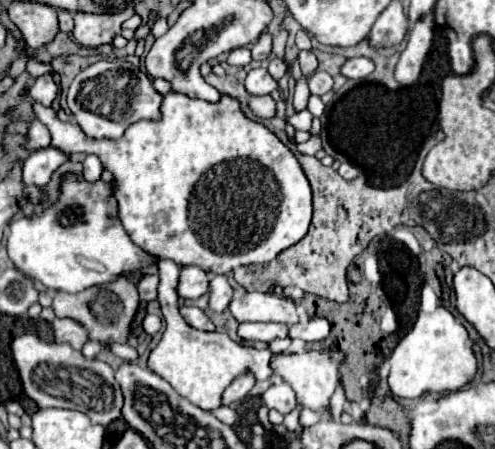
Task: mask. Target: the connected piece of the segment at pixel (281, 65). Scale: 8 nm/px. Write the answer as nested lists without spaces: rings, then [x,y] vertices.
[[[274,58],[270,64],[268,64],[268,72],[270,72],[270,76],[274,78],[274,80],[280,80],[284,74],[286,74],[286,62],[284,60],[280,60],[280,58]]]

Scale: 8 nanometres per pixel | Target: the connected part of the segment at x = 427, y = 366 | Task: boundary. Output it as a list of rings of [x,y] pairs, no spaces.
[[[440,306],[434,314],[426,314],[426,316],[418,318],[414,328],[394,348],[390,362],[392,362],[392,370],[388,376],[388,384],[396,398],[418,398],[426,392],[450,392],[450,390],[454,392],[454,390],[460,390],[466,384],[470,384],[476,376],[476,356],[472,350],[470,334],[468,334],[466,326],[462,324],[462,320],[456,318],[444,306]]]

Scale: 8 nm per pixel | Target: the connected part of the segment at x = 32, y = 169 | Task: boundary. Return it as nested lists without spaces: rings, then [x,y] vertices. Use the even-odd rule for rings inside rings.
[[[42,148],[38,152],[32,152],[26,160],[24,160],[24,170],[22,170],[22,178],[26,184],[38,184],[44,186],[50,182],[52,174],[68,160],[68,154],[64,154],[58,148]]]

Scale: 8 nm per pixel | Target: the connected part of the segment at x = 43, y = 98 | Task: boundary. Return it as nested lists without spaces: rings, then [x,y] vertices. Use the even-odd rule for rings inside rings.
[[[44,74],[44,76],[36,78],[36,82],[30,88],[32,100],[42,104],[42,106],[52,106],[56,94],[58,94],[58,86],[56,86],[52,74]]]

